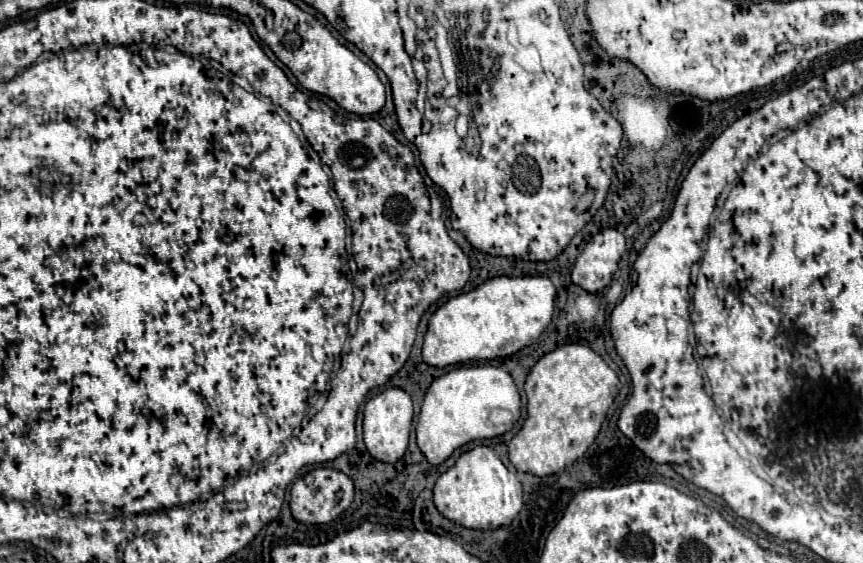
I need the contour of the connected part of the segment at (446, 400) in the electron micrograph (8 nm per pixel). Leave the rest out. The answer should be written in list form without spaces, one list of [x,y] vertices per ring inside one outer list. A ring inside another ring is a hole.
[[[460,366],[436,378],[426,396],[416,424],[418,448],[430,464],[442,464],[466,442],[494,438],[512,428],[520,418],[520,394],[508,372],[496,366]],[[508,412],[506,418],[498,416]]]

